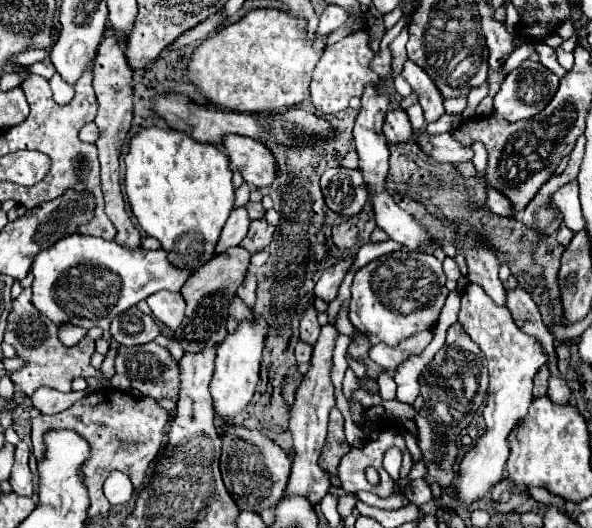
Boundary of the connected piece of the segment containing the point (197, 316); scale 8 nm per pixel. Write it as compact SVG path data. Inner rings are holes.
M240 246L228 248L226 252L214 256L210 264L204 264L198 272L194 272L188 278L188 282L182 286L180 292L186 300L186 316L182 320L182 328L178 328L174 338L182 344L186 352L204 350L206 346L220 344L226 338L228 306L236 298L236 290L244 284L248 264L250 264L250 252L246 252L246 248L240 248Z

